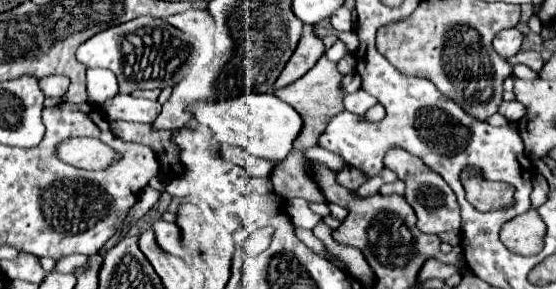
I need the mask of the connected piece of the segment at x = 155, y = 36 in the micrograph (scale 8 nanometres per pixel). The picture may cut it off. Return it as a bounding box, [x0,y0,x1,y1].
[76,17,190,93]

